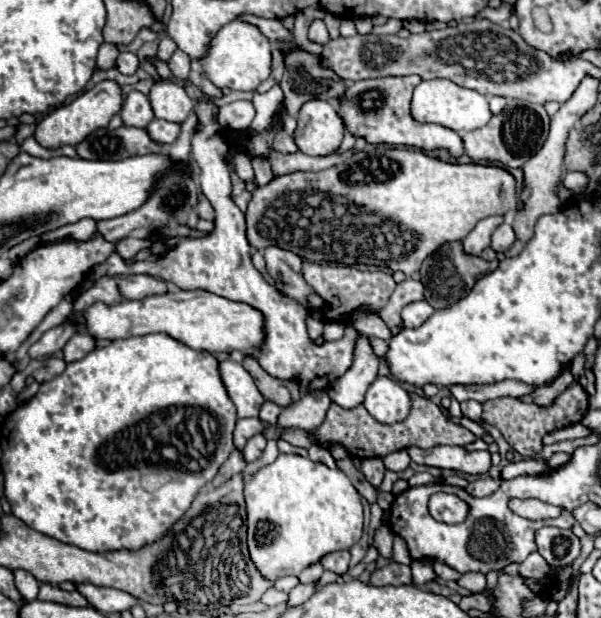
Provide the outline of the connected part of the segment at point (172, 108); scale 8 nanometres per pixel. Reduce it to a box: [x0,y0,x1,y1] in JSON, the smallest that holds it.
[148,82,194,124]

